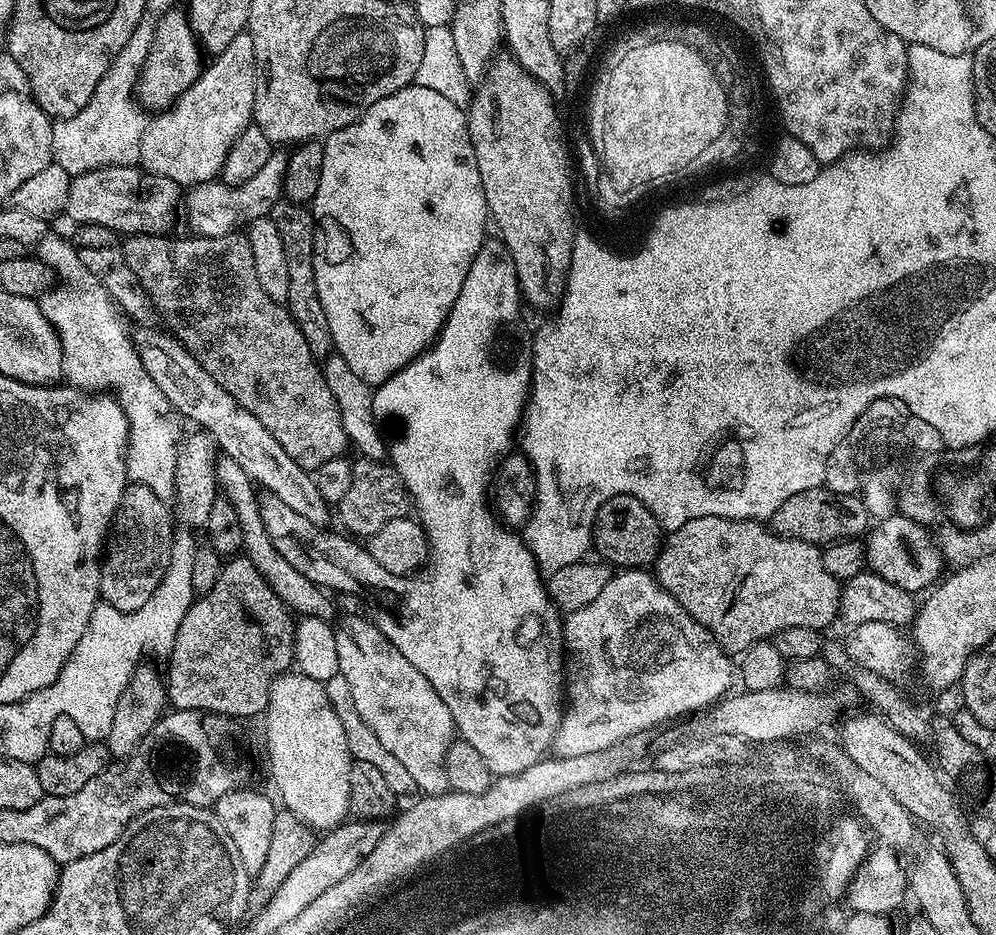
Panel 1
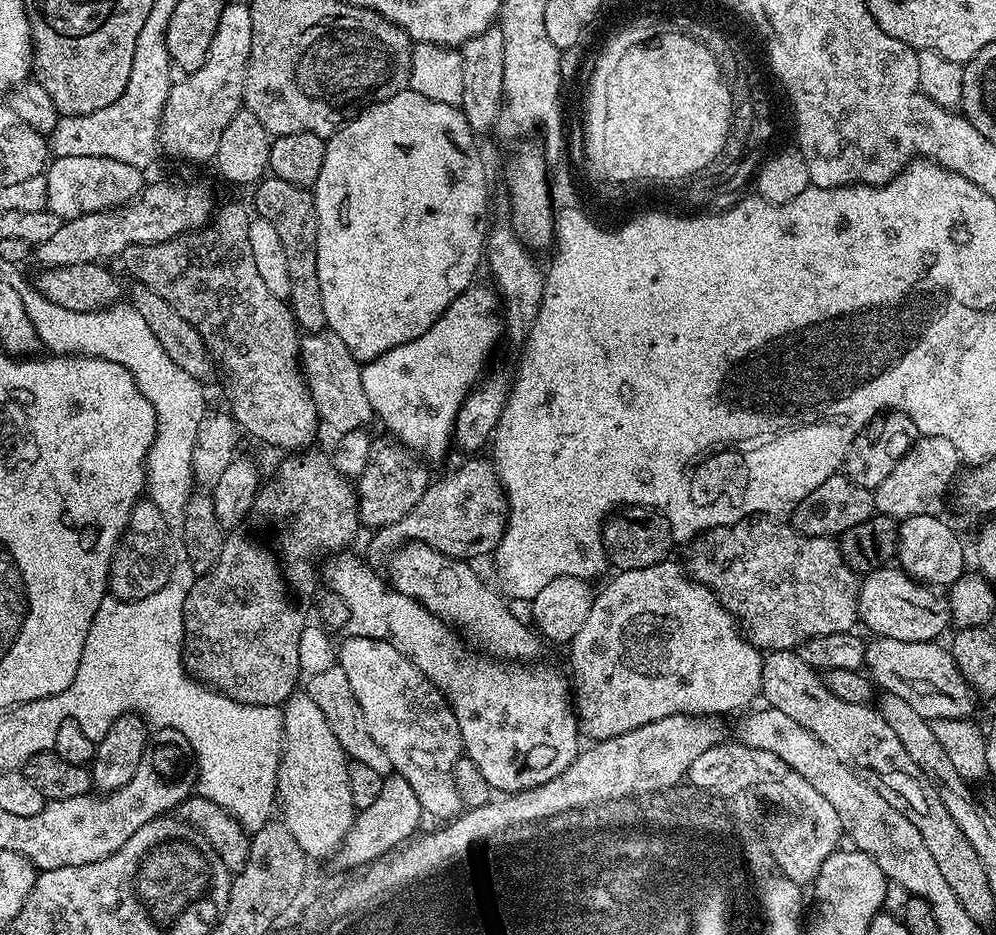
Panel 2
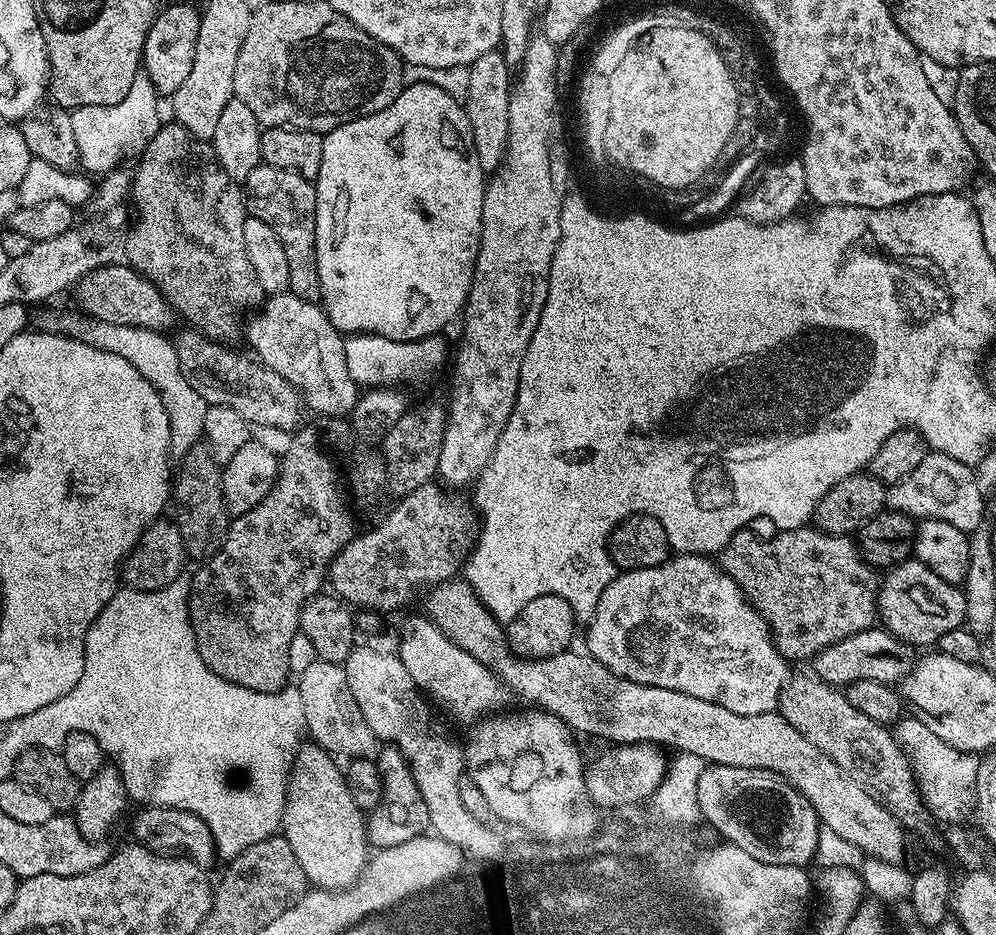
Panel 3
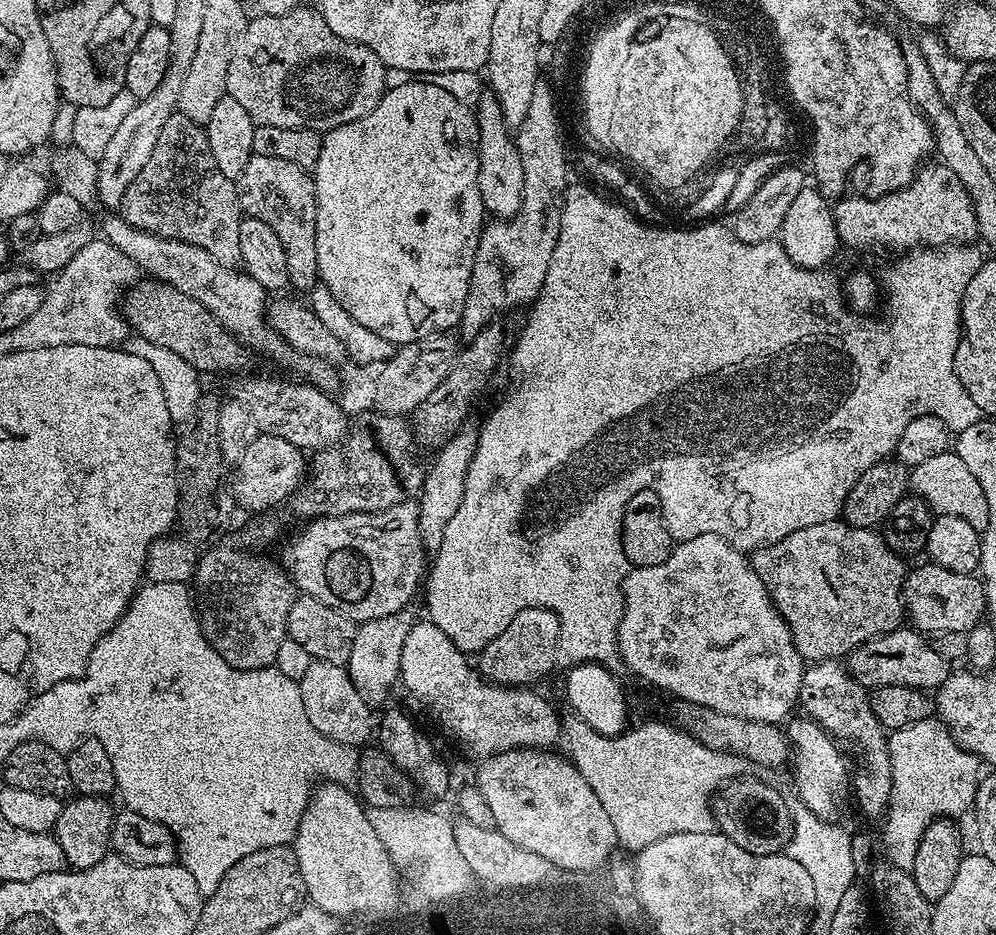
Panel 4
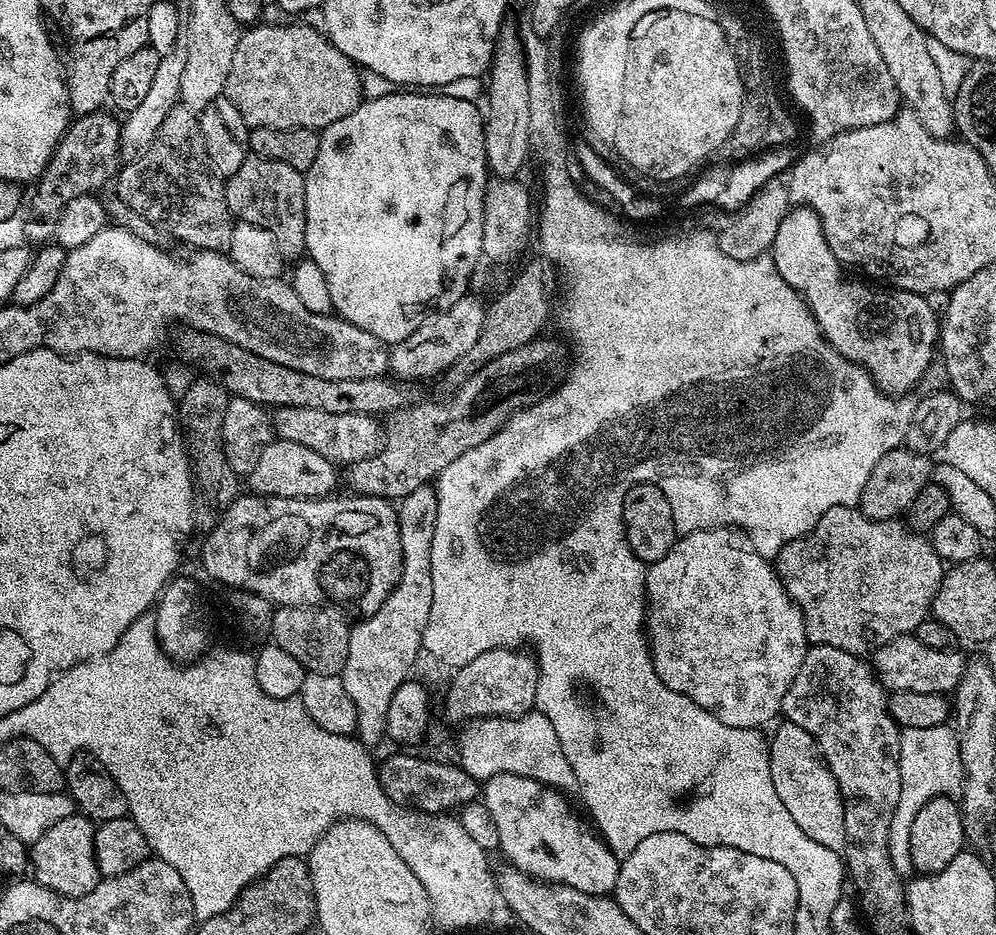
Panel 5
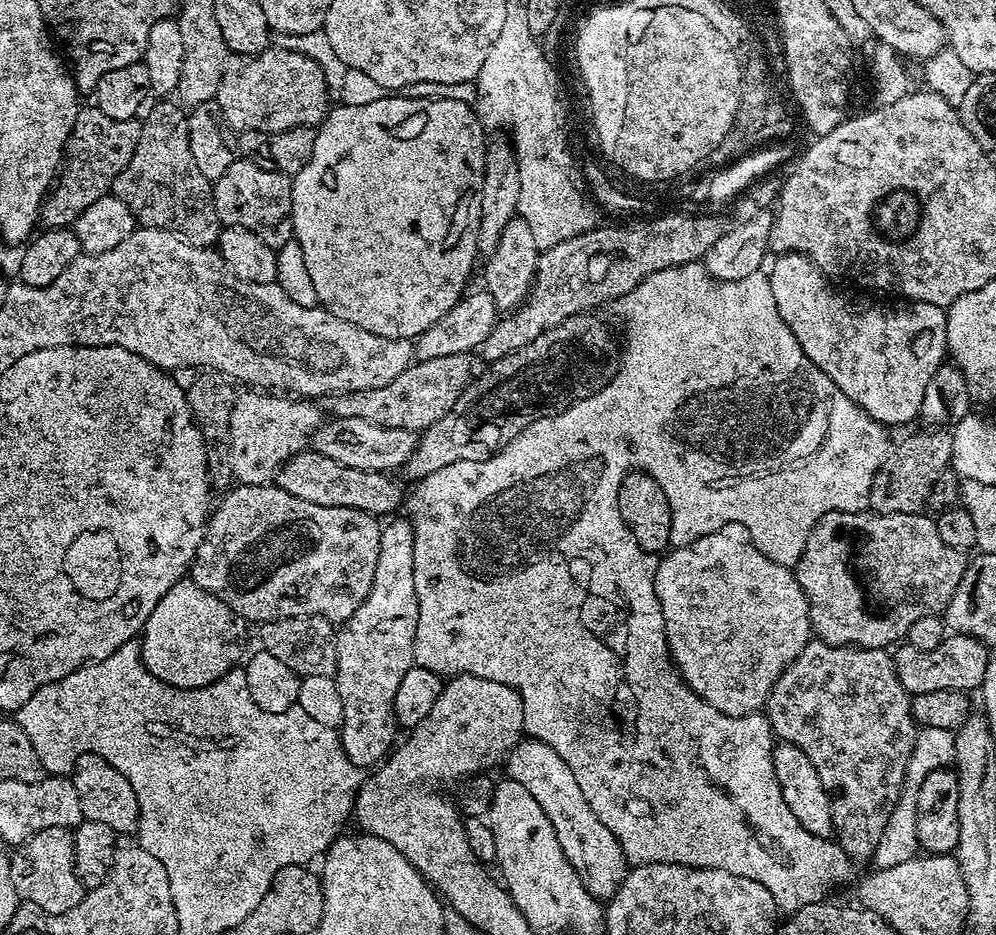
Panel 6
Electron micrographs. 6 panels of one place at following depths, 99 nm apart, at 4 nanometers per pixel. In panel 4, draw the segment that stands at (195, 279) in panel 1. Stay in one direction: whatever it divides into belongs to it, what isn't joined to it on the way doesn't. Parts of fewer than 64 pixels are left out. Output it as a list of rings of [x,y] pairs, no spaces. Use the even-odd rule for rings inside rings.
[[[178,110],[166,118],[150,159],[142,166],[138,178],[130,182],[119,211],[130,226],[171,240],[190,242],[228,268],[240,264],[238,230],[242,213],[236,182],[226,178],[214,163],[207,131]]]

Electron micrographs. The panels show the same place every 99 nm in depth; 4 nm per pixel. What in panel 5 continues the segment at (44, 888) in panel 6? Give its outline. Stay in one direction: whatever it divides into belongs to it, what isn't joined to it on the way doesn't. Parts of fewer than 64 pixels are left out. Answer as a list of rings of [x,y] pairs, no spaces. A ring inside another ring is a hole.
[[[83,814],[62,818],[50,826],[42,838],[30,845],[30,876],[36,883],[46,886],[59,896],[82,898],[99,886],[102,879],[94,854],[96,824]]]

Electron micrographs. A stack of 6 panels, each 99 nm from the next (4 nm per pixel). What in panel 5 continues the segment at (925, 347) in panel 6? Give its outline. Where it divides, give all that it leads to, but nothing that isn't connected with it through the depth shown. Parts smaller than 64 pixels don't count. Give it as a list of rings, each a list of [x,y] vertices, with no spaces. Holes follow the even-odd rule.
[[[799,206],[789,207],[786,218],[782,218],[782,226],[778,226],[778,234],[774,234],[774,242],[770,255],[778,274],[796,291],[809,311],[818,322],[820,333],[847,360],[861,364],[872,375],[876,387],[885,394],[908,394],[908,391],[923,378],[932,364],[932,355],[938,352],[941,317],[932,309],[927,295],[919,292],[907,292],[891,286],[872,286],[867,288],[865,281],[848,280],[849,273],[845,265],[830,250],[830,242],[826,242],[826,234],[822,230],[822,222],[814,210]]]

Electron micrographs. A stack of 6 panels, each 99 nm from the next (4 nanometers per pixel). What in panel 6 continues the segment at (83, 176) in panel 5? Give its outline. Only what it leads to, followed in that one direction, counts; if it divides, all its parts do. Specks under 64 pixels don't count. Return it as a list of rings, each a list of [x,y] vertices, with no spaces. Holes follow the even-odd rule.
[[[95,106],[81,107],[76,115],[72,133],[68,135],[68,147],[64,150],[64,162],[44,203],[40,205],[39,223],[44,228],[66,228],[75,225],[78,214],[86,206],[98,202],[98,198],[112,192],[112,184],[126,170],[134,150],[138,150],[138,138],[142,138],[141,121],[119,120],[102,114]]]

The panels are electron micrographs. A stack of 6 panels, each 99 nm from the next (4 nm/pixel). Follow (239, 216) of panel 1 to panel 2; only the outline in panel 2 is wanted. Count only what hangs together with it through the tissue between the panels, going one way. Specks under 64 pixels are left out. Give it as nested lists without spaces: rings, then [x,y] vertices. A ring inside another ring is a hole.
[[[160,180],[157,184],[149,183],[139,196],[123,207],[104,209],[101,212],[88,213],[73,220],[63,221],[52,237],[46,238],[46,242],[35,245],[34,260],[36,256],[37,262],[44,268],[108,262],[111,256],[123,257],[125,250],[132,244],[161,244],[172,240],[175,236],[183,236],[189,230],[199,230],[209,223],[213,216],[212,192],[206,185],[171,184],[168,180]]]

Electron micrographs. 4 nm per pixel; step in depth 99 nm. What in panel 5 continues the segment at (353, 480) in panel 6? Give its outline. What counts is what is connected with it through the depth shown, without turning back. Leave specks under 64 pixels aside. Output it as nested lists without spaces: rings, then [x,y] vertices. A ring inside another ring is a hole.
[[[273,439],[258,456],[257,462],[246,476],[246,482],[255,495],[272,497],[298,497],[300,499],[315,499],[327,497],[337,488],[337,465],[331,460],[317,454],[308,446],[298,442]]]

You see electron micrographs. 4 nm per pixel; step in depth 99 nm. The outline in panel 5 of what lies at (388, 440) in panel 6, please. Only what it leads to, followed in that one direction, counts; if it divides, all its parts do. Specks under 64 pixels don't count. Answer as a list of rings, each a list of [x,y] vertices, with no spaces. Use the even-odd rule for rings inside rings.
[[[306,406],[277,408],[274,412],[274,432],[281,440],[308,446],[337,466],[362,462],[376,455],[384,446],[382,424],[377,417],[362,414],[330,414],[327,410],[310,410]]]

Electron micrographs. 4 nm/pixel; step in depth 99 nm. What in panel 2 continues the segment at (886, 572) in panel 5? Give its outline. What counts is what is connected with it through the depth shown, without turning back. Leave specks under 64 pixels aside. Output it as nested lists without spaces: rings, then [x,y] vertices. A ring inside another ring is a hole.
[[[749,518],[739,520],[736,524],[729,524],[727,528],[711,528],[709,532],[703,533],[691,545],[688,552],[688,564],[686,571],[697,584],[705,584],[713,594],[716,601],[732,616],[735,616],[739,627],[751,644],[761,650],[768,652],[787,652],[799,649],[801,644],[805,644],[810,638],[818,638],[822,634],[834,634],[835,632],[850,632],[858,624],[858,598],[860,597],[860,580],[857,573],[853,572],[850,565],[842,558],[839,543],[835,539],[826,536],[804,536],[791,526],[776,524],[772,518]]]

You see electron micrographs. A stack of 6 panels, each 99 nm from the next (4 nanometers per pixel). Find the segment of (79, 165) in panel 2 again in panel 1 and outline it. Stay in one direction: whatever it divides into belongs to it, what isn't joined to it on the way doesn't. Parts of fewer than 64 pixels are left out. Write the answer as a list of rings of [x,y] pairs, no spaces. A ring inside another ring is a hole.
[[[135,165],[95,168],[73,177],[64,212],[74,222],[96,224],[117,234],[158,234],[166,230],[178,210],[179,188],[172,179],[145,173]]]

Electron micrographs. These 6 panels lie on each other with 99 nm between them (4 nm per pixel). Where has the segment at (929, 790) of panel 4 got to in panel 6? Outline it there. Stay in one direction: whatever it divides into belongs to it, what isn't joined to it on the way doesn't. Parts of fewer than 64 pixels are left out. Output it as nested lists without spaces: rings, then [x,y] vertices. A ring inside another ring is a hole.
[[[921,727],[915,738],[914,750],[911,751],[910,762],[907,763],[906,778],[904,779],[904,793],[900,796],[894,813],[882,832],[882,842],[878,842],[878,850],[873,856],[876,868],[889,868],[901,862],[910,861],[919,853],[920,847],[917,842],[917,792],[926,775],[934,770],[949,767],[956,756],[955,731],[944,728]]]

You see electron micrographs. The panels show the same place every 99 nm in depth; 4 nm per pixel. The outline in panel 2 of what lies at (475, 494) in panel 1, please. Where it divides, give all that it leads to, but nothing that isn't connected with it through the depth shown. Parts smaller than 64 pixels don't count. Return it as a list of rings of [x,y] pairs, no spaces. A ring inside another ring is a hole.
[[[473,286],[463,292],[458,298],[454,298],[454,302],[450,302],[450,306],[445,312],[440,315],[438,322],[434,322],[434,326],[430,326],[430,330],[426,330],[426,334],[422,334],[422,338],[414,338],[414,342],[406,342],[402,346],[398,346],[394,350],[390,350],[384,356],[379,356],[376,360],[369,360],[361,367],[363,389],[366,390],[366,395],[370,400],[375,419],[381,420],[386,427],[389,428],[391,435],[399,440],[401,444],[411,448],[417,456],[425,461],[433,462],[432,460],[440,460],[448,452],[448,447],[451,449],[454,444],[454,429],[456,427],[456,415],[461,406],[464,405],[464,400],[469,392],[477,387],[478,381],[485,375],[484,367],[488,364],[488,355],[492,352],[492,347],[499,342],[500,336],[502,340],[502,320],[498,315],[498,293],[495,287],[487,286],[488,288],[479,288]],[[337,551],[337,556],[332,556],[325,562],[324,572],[322,568],[323,583],[324,580],[328,583],[327,591],[340,595],[343,602],[346,602],[349,610],[347,631],[353,636],[374,638],[394,646],[398,654],[405,656],[444,695],[452,708],[454,718],[458,718],[458,730],[462,734],[467,759],[474,761],[478,770],[482,770],[482,778],[486,778],[486,782],[490,782],[490,786],[497,793],[513,794],[525,792],[534,786],[542,786],[561,776],[582,751],[578,716],[570,694],[568,698],[568,688],[564,685],[563,678],[548,668],[509,666],[487,655],[471,656],[464,649],[465,641],[449,625],[430,614],[430,610],[426,610],[420,601],[406,598],[406,594],[392,587],[383,575],[378,576],[358,557],[351,556],[350,552]]]

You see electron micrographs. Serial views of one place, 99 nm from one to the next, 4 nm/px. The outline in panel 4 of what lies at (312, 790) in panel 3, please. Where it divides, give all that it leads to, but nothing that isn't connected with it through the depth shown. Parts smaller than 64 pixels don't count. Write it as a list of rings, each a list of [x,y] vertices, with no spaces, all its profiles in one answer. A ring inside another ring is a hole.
[[[321,783],[313,791],[308,808],[302,814],[294,851],[304,890],[307,899],[315,907],[337,918],[364,918],[370,910],[378,910],[387,917],[398,908],[398,868],[392,863],[392,856],[386,846],[382,846],[382,838],[378,838],[365,805],[348,791],[347,787],[340,784]]]

